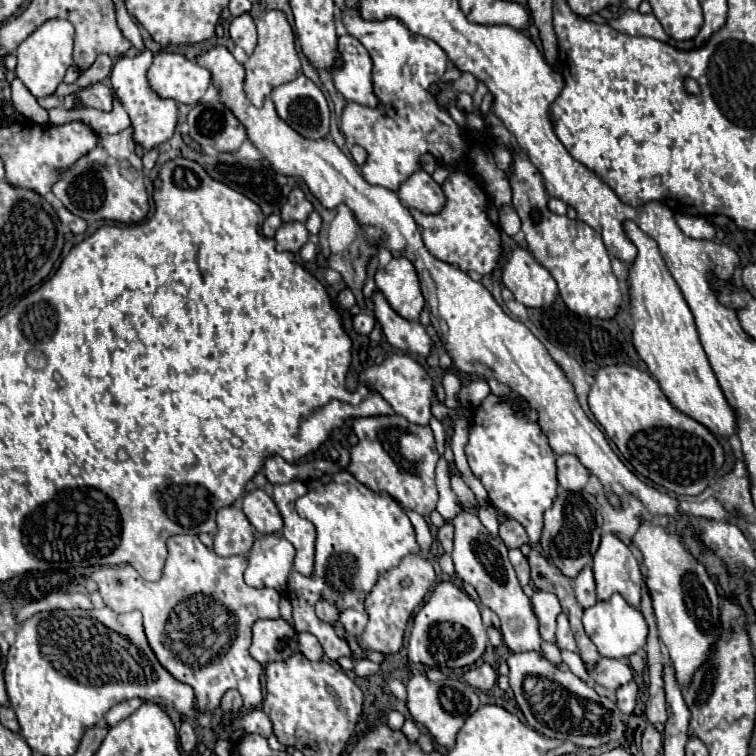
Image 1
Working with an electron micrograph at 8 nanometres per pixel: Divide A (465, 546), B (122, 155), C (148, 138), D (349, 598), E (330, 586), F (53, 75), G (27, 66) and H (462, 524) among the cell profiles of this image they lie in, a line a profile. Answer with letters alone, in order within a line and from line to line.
A H
B
C
D E
F G

